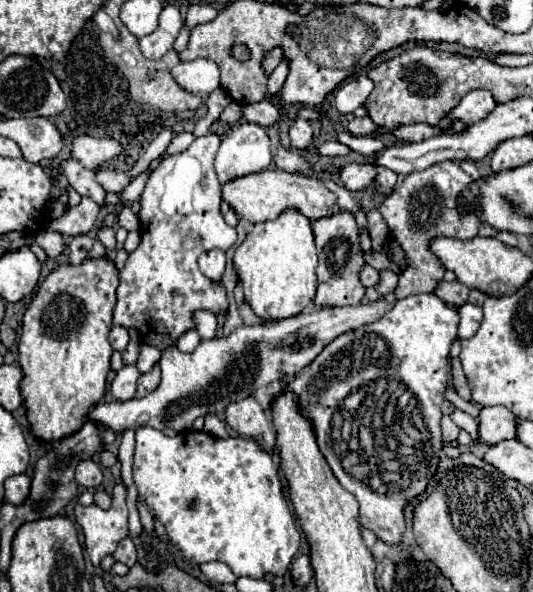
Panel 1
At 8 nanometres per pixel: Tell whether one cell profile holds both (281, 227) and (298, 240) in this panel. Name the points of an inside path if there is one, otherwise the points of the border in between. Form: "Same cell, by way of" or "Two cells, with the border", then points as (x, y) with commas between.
Same cell, by way of (288, 237)

